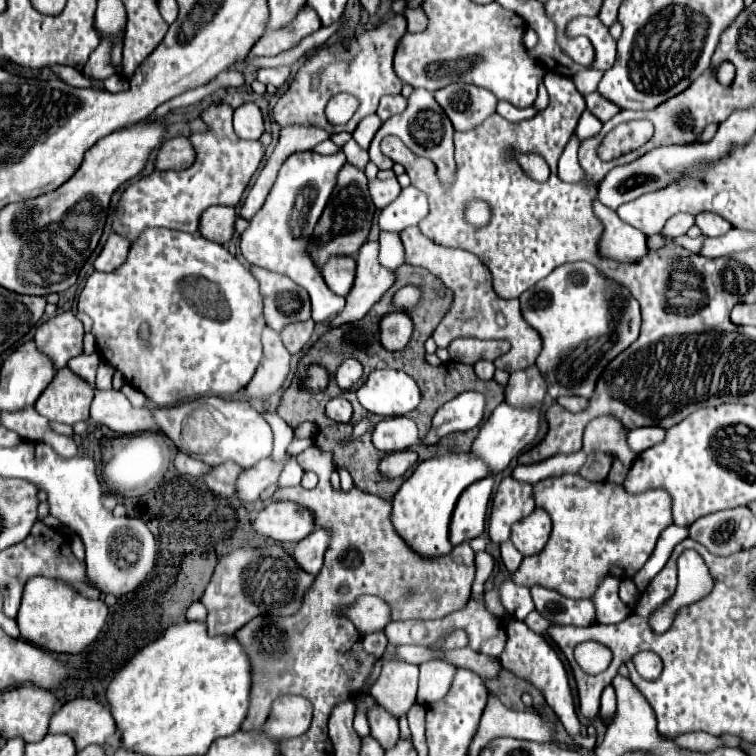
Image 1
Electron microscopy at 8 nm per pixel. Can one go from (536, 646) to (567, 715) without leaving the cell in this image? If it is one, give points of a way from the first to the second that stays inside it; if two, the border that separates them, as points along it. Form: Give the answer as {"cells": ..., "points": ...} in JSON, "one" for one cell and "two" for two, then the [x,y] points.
{"cells":"one","points":[[562,691]]}

